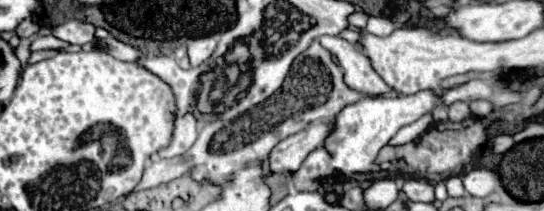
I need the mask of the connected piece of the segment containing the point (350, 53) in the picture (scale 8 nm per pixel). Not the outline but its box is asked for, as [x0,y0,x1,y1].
[320,35,390,95]

